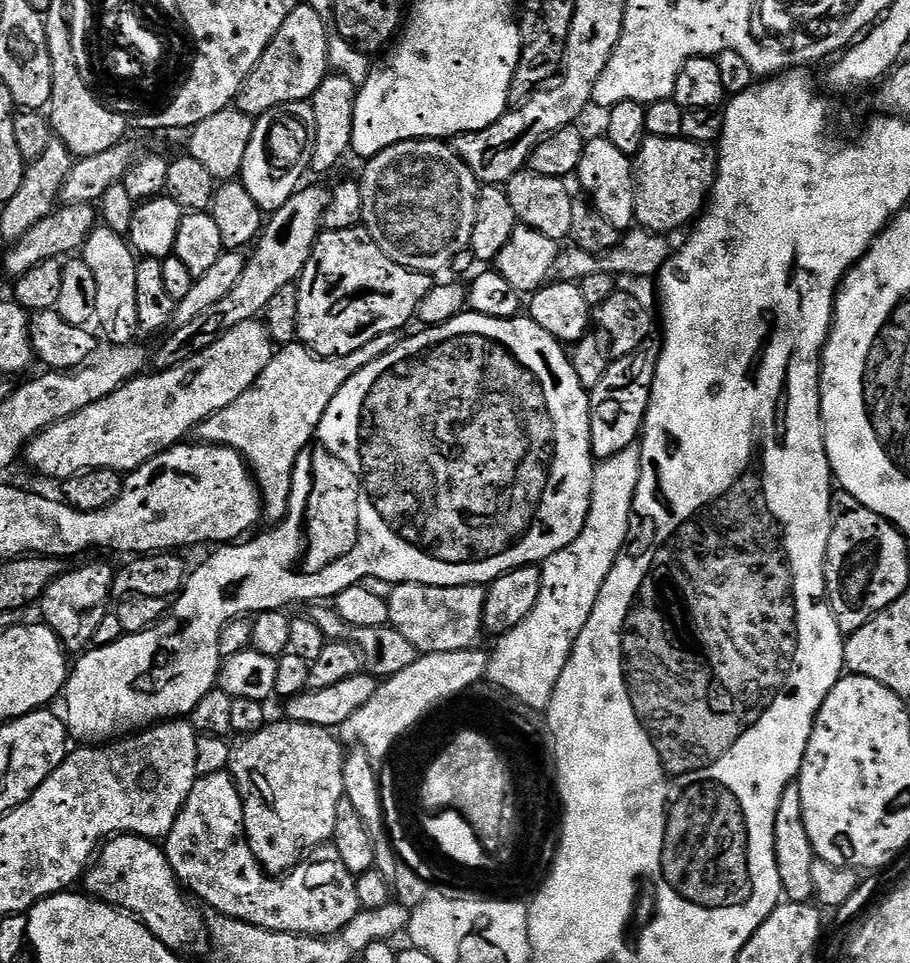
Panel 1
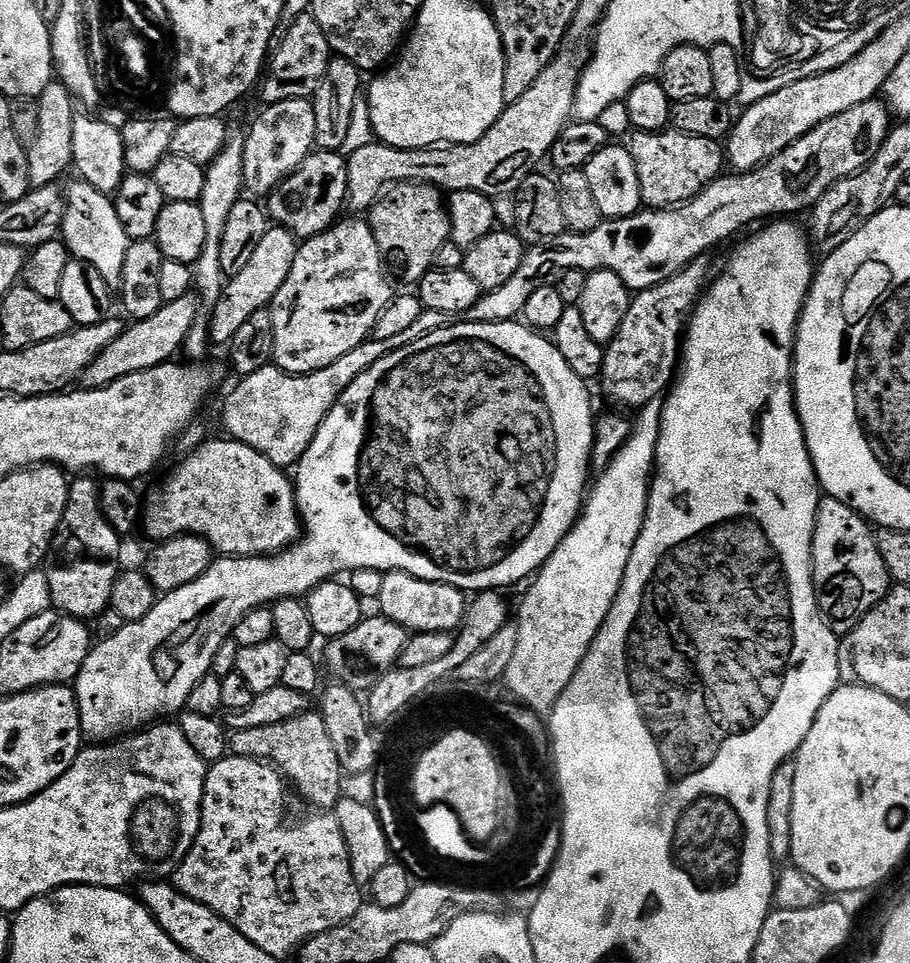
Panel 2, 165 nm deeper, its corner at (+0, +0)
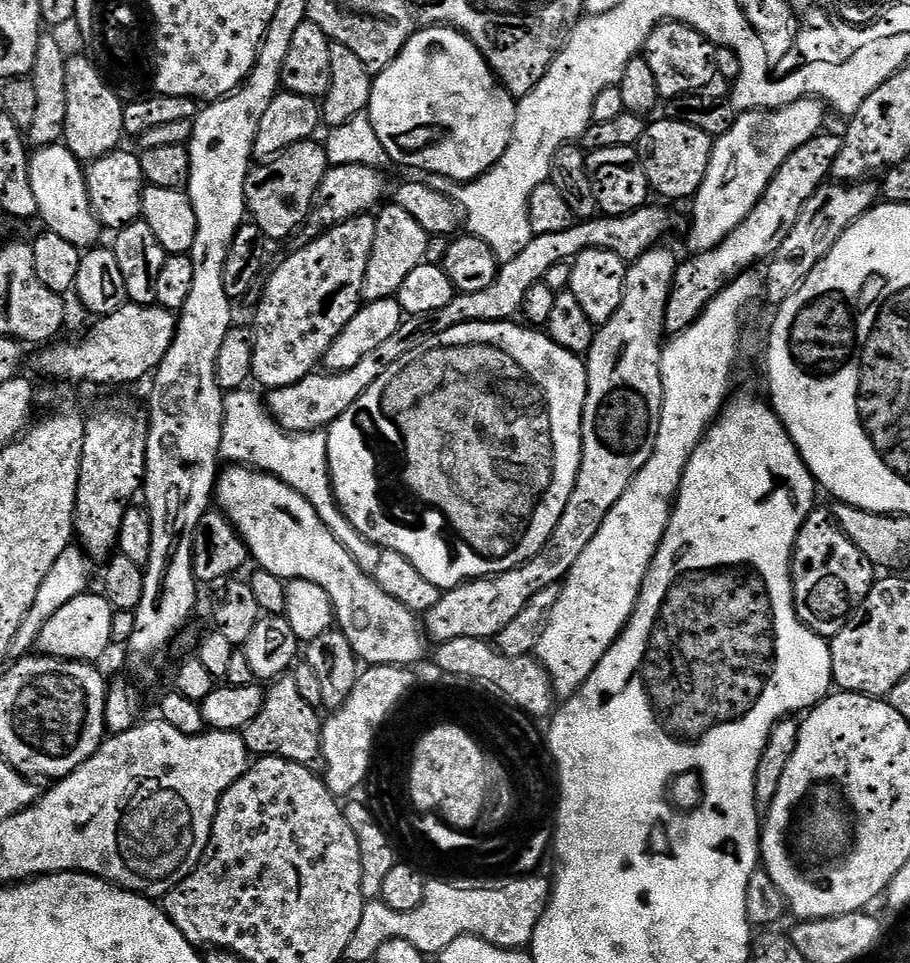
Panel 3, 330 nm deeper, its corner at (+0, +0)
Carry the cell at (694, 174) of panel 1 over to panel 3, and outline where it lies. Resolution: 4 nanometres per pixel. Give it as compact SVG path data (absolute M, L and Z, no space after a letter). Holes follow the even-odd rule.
M667 118L659 119L653 124L651 121L645 127L638 145L640 161L646 170L649 189L655 195L657 192L668 200L691 201L706 178L714 138L706 134L706 130L686 126L686 122L674 122Z

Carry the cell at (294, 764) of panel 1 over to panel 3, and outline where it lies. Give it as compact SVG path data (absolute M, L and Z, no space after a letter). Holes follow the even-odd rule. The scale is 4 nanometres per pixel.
M285 674L278 680L271 681L264 693L264 705L258 710L258 718L242 730L244 744L249 753L261 756L277 756L290 762L309 766L320 760L320 730L322 716L317 709L309 706L302 699L298 686L291 674Z

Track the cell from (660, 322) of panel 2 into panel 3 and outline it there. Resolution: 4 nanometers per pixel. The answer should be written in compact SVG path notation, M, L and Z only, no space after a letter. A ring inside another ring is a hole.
M821 134L810 138L776 171L776 177L762 194L758 206L714 250L689 255L688 261L677 263L668 305L664 310L664 326L669 333L686 330L704 312L704 308L728 285L728 281L749 271L756 263L767 261L786 242L786 234L794 230L802 206L810 202L812 195L829 179L832 160L844 145L839 135Z

